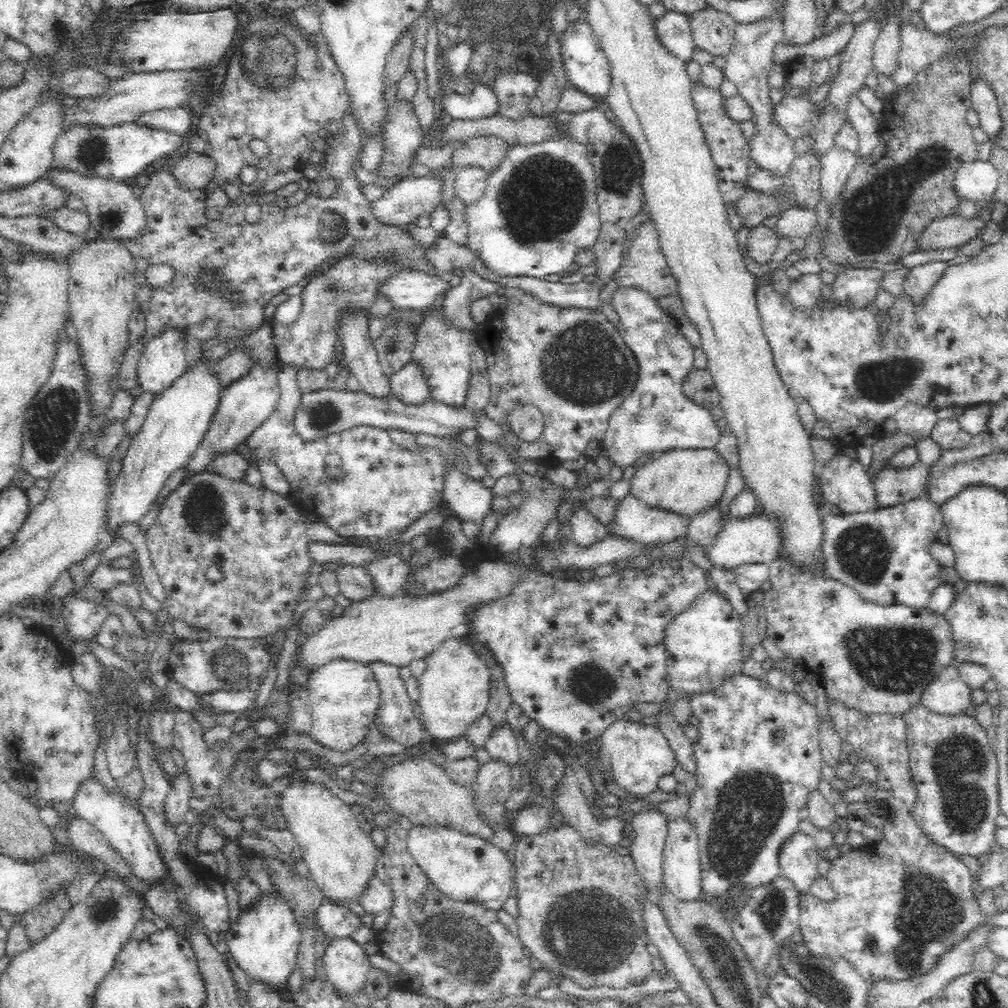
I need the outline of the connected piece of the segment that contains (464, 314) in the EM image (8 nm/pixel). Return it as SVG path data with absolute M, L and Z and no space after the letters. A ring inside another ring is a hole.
M464 267L461 282L457 286L451 286L444 292L442 309L447 314L449 322L453 326L459 326L463 330L477 330L480 326L471 322L469 306L473 300L478 300L492 294L502 288L500 281L492 281L488 277L476 272L474 267Z

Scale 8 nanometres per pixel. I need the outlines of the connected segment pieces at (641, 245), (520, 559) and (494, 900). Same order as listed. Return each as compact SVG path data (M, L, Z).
M644 220L636 226L627 225L620 268L615 272L613 280L619 286L637 288L654 299L658 299L660 296L670 296L677 292L676 279L668 270L667 260L659 247L657 230L652 221Z
M483 541L478 548L468 550L460 556L439 556L428 562L424 566L410 566L408 560L404 560L400 555L401 551L397 553L382 553L376 555L371 559L366 559L361 567L365 570L365 574L372 579L373 590L377 594L387 597L402 597L402 596L418 596L426 594L442 594L442 592L448 592L448 590L454 590L456 586L460 586L460 580L468 574L476 574L478 572L478 566L481 561L491 562L503 562L507 566L515 566L519 570L519 577L517 581L511 584L511 592L508 596L494 597L494 600L488 600L488 602L480 602L476 606L470 608L470 612L465 616L465 622L467 627L465 628L465 636L467 638L473 638L475 642L481 644L484 648L487 648L492 658L502 667L505 683L507 684L511 699L521 706L523 713L529 716L531 720L535 720L539 726L543 726L546 730L554 733L563 740L568 740L571 743L579 744L582 748L589 748L595 742L595 739L612 724L615 719L624 717L624 714L628 710L632 710L633 704L649 703L660 704L666 700L669 684L666 674L667 654L664 644L664 625L673 617L676 613L684 612L688 608L688 604L694 600L694 597L702 590L705 589L708 579L708 574L699 566L696 566L691 560L684 557L666 557L666 555L651 555L649 557L650 564L646 568L629 567L627 569L621 569L608 574L608 576L595 577L592 580L570 580L564 578L554 577L551 573L546 573L544 569L540 569L538 566L538 552L539 545L528 545L527 547L520 547L510 552L499 552L498 548L495 548L487 541Z
M416 825L407 831L407 846L416 865L427 875L427 878L447 897L452 900L477 902L488 910L502 910L504 902L510 898L515 885L514 867L511 854L504 853L491 840L476 834L468 834L452 826Z

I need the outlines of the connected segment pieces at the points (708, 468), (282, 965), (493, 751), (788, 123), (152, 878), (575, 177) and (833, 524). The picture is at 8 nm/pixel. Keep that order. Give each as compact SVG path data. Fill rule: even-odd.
M715 448L672 449L638 468L629 488L632 495L648 506L692 519L719 504L730 471L731 466Z
M264 896L254 902L248 912L239 915L235 924L230 924L227 930L227 946L235 965L243 971L248 983L259 982L269 990L279 991L288 985L288 976L294 972L301 942L301 930L290 908L280 896Z
M510 724L493 730L490 738L483 744L493 762L501 762L506 766L516 766L522 758L519 756L517 739Z
M786 95L777 99L774 118L792 140L808 134L808 130L816 122L817 112L808 109L809 103L804 97Z
M94 777L80 786L73 804L78 817L94 826L131 867L136 878L140 878L148 889L160 889L165 881L172 881L171 868L161 856L156 840L151 836L144 817L138 811L136 800L130 800L120 789L119 793L106 791Z
M570 136L552 138L548 142L540 142L528 145L512 145L504 158L504 162L489 173L484 194L472 202L469 206L464 206L463 215L468 225L468 246L472 254L480 260L482 266L498 276L531 276L532 278L542 279L549 274L558 274L560 271L569 271L570 266L575 263L575 257L580 250L590 249L597 241L599 235L599 206L597 203L597 182L595 170L588 158L588 149L584 144L573 140Z
M925 495L918 496L914 500L905 502L904 504L897 504L896 506L890 506L888 508L874 509L866 512L855 512L852 514L838 514L833 515L828 513L822 515L824 519L824 542L822 542L822 553L824 553L824 561L826 561L826 575L833 578L840 584L845 584L853 588L857 592L857 595L863 600L868 600L870 603L880 604L883 606L891 606L894 604L902 604L911 608L925 608L928 604L928 597L932 590L934 590L940 583L944 582L941 578L941 565L936 559L934 559L930 553L930 544L934 543L936 533L938 529L943 525L943 516L941 515L938 506L933 506Z

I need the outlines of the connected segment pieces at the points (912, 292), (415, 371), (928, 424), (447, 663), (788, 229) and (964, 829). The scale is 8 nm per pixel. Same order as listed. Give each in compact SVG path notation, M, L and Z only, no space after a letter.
M930 261L911 268L903 282L904 292L914 301L921 301L949 266L947 261Z
M413 363L396 372L395 376L389 378L389 382L391 392L405 404L422 404L430 396L422 371Z
M913 403L896 411L892 418L897 425L896 430L917 441L931 436L932 429L938 420L936 411Z
M461 638L445 640L430 656L424 658L426 670L418 678L420 695L415 708L420 716L426 738L438 743L448 738L462 737L476 719L484 715L489 701L490 671L486 663L472 650L472 647Z
M790 206L778 214L778 222L773 230L776 238L806 238L818 224L818 214L815 208L804 210Z
M920 703L909 706L902 717L906 725L910 772L916 781L919 794L913 811L915 818L919 820L928 836L952 853L974 856L976 859L990 857L994 853L994 848L999 846L996 818L1001 814L1001 807L998 759L995 747L986 735L986 729L976 721L972 712L935 713Z

